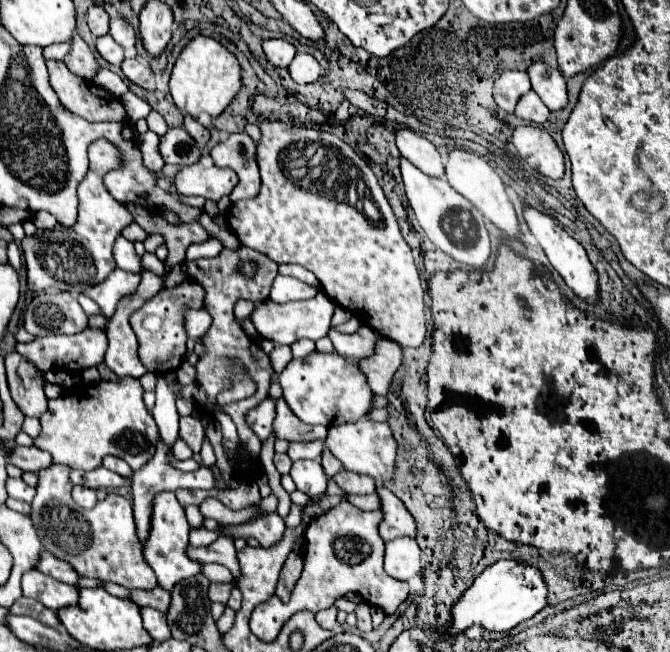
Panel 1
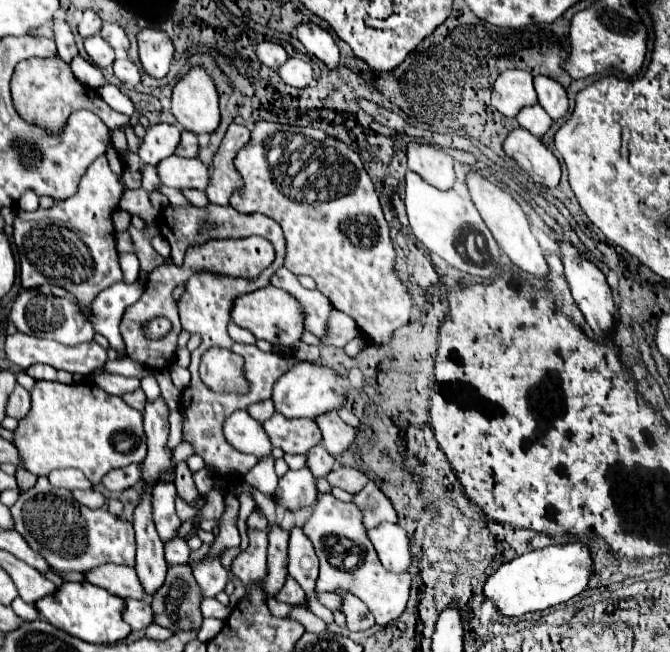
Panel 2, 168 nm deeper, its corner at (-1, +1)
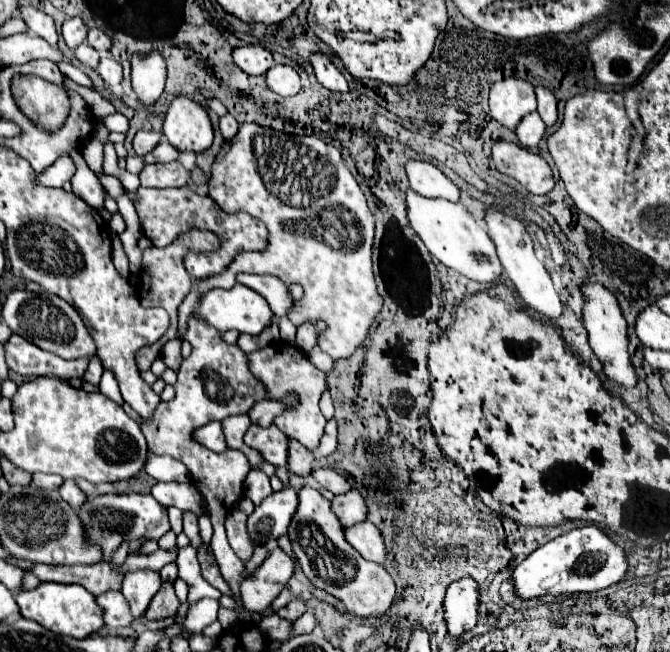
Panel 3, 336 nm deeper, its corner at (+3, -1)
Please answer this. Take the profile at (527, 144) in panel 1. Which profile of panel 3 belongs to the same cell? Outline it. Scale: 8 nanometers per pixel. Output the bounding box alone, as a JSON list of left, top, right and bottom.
[492,142,554,194]

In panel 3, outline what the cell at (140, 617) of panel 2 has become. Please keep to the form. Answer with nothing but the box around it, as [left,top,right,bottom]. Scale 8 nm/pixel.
[96,592,134,628]

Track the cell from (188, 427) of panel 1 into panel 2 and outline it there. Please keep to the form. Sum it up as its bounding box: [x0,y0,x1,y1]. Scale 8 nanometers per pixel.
[174,440,194,464]

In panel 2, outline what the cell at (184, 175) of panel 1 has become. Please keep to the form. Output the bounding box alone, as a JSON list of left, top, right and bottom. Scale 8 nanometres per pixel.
[158,156,210,192]

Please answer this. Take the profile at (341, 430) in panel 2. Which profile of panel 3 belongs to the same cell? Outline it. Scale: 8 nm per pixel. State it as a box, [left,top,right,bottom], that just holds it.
[246,340,326,450]

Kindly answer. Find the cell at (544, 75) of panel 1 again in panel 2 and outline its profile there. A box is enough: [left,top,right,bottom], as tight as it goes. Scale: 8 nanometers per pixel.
[534,76,568,120]

